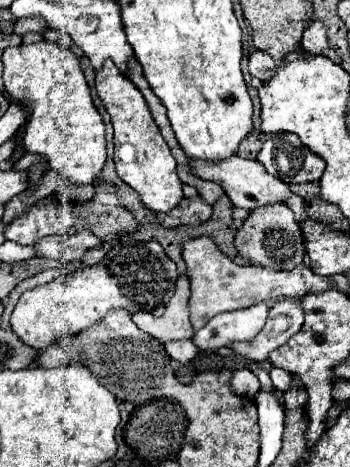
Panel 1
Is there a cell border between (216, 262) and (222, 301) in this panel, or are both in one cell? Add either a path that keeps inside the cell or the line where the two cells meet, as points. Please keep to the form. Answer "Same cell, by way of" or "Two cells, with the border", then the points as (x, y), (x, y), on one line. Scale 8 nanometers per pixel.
Same cell, by way of (216, 282)

